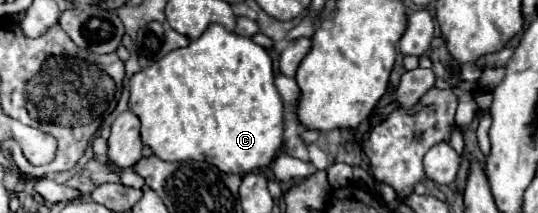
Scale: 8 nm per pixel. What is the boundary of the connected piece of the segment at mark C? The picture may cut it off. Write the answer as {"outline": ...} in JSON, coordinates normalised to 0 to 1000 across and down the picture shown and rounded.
{"outline":[[[390,117],[368,183],[353,192],[349,221],[342,230],[327,230],[327,239],[316,239],[312,258],[305,258],[297,286],[290,286],[286,305],[249,343],[242,362],[242,521],[253,531],[253,549],[260,559],[264,577],[264,606],[260,606],[260,643],[264,643],[264,671],[271,690],[283,700],[283,718],[301,746],[301,756],[379,756],[379,765],[390,765],[390,775],[401,775],[413,812],[439,812],[439,822],[457,822],[472,793],[483,793],[483,784],[494,784],[506,765],[506,746],[513,737],[520,681],[524,681],[524,465],[520,465],[520,437],[509,399],[509,333],[506,333],[506,277],[502,258],[494,249],[494,230],[487,230],[483,211],[476,211],[468,183],[461,174],[450,174],[450,164],[439,164],[439,155],[428,155],[420,146],[413,117]]]}

